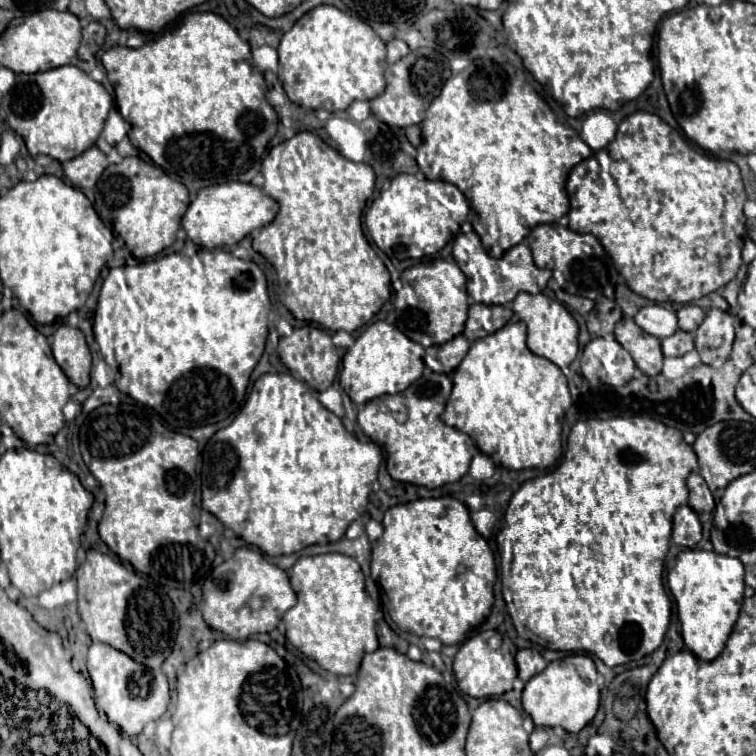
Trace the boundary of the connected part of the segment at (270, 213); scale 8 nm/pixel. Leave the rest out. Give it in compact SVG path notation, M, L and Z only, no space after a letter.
M227 181L227 183L217 183L203 187L197 197L191 201L187 213L183 215L183 229L187 237L205 249L213 247L225 247L225 245L235 245L243 237L247 237L253 229L265 227L275 219L279 211L279 205L275 199L267 197L263 189L251 185L251 183L241 183L241 181Z

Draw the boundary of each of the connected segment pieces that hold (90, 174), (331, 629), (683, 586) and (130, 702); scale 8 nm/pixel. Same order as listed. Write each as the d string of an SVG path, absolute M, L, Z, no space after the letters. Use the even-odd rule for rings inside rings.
M91 147L85 153L81 153L79 157L63 163L63 171L65 171L65 177L75 187L93 189L107 165L109 165L109 161L107 161L105 153L99 151L97 147Z
M325 553L301 557L291 569L291 587L297 593L297 605L293 605L285 615L283 623L287 627L287 641L295 645L303 655L317 661L317 665L333 675L353 675L357 673L363 655L379 647L376 622L383 618L380 604L369 597L365 588L365 577L359 563L353 557L341 553Z
M685 549L677 555L675 567L667 575L667 587L677 601L681 635L685 645L701 661L713 661L725 647L743 603L743 563L715 551Z
M93 643L89 647L87 669L93 681L97 709L103 709L107 719L117 723L127 735L137 737L149 721L159 719L167 711L169 685L161 669L147 669L105 643Z

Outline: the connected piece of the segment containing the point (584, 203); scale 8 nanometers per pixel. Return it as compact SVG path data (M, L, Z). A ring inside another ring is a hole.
M645 111L625 117L615 141L605 149L575 165L569 175L569 229L595 235L613 259L617 271L625 277L629 289L651 301L691 303L727 285L741 267L741 249L747 235L743 215L747 195L739 167L733 161L705 157L663 119ZM719 233L731 233L729 251L723 251L725 241Z

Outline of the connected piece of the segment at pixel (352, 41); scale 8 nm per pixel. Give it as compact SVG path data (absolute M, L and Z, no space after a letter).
M333 5L305 13L281 39L279 79L287 97L305 109L345 111L353 101L371 101L385 89L385 43L367 21Z

